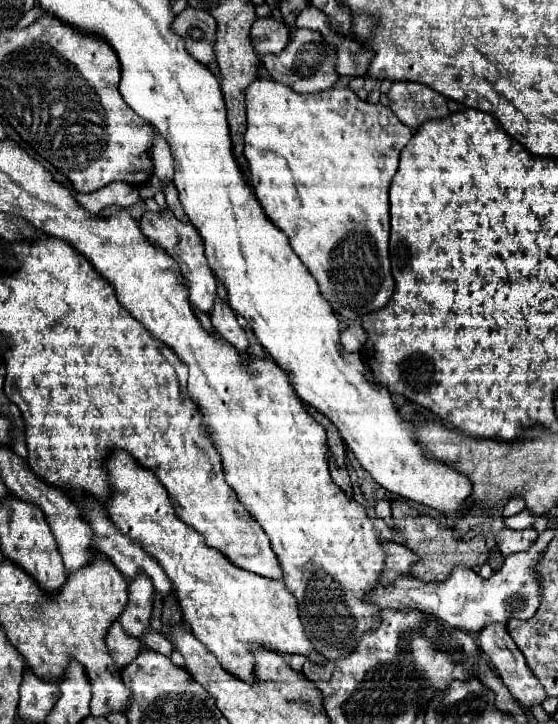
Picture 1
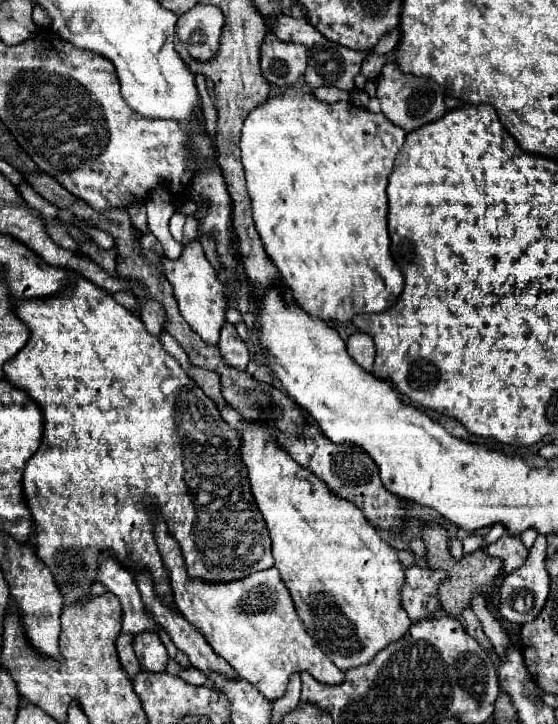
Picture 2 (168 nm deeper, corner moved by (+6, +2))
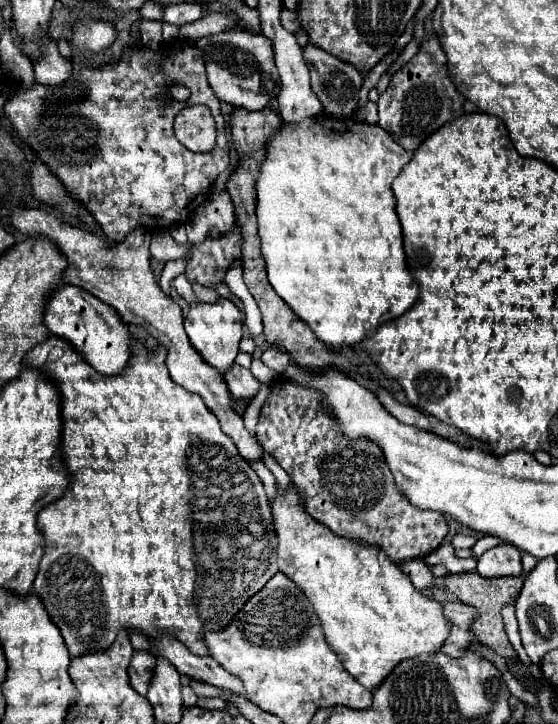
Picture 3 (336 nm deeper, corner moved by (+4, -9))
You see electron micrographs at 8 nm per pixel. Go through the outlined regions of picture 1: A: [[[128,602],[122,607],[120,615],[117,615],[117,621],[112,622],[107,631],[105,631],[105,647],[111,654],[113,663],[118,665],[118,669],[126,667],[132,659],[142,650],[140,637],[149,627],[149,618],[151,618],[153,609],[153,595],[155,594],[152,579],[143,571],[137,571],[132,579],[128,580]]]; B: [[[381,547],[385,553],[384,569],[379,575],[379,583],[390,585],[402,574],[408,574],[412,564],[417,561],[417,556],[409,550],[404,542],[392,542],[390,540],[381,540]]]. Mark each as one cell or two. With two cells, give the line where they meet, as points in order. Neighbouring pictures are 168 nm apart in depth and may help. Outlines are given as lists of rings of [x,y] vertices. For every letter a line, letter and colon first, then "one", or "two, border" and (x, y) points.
A: two, border (117, 620), (129, 634), (139, 638)
B: one

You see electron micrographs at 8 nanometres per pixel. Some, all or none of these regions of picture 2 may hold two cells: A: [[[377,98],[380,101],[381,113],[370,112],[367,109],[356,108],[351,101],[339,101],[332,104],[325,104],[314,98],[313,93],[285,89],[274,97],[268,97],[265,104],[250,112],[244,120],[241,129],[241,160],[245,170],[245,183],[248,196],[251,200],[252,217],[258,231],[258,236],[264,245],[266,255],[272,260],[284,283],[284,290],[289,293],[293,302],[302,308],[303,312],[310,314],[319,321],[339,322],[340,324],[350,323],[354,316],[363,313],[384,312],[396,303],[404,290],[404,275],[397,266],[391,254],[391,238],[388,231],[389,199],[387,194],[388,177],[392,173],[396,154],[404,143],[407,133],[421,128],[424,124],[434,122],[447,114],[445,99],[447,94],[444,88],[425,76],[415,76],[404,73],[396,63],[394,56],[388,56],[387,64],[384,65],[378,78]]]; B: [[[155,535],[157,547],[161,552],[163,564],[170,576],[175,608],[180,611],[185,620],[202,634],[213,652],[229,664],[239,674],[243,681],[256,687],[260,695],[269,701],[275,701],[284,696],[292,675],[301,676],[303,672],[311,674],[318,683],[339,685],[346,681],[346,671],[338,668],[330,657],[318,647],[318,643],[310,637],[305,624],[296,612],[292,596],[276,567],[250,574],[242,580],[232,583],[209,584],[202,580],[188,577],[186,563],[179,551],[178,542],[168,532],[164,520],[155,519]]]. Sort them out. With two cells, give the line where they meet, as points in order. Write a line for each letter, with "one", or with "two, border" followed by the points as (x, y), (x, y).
A: two, border (382, 112), (391, 123), (395, 123), (407, 132)
B: one

